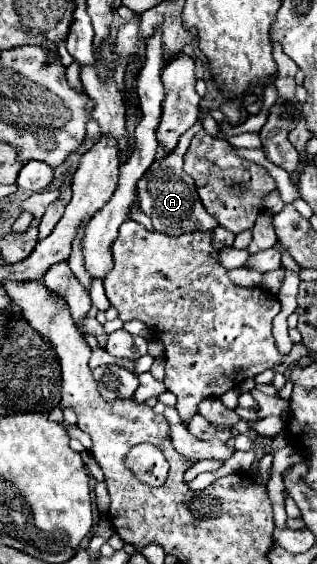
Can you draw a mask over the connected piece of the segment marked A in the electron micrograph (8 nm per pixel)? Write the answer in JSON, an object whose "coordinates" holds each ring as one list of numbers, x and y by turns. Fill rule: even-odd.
{"coordinates":[[199,120,196,123,180,136,177,150,173,154,169,154,167,158,155,160,151,164,149,172,145,172,145,176,139,180,141,210,153,220,153,230,167,234,167,236,181,236,183,232,193,232,193,230,207,232,207,230,215,230,219,226,217,220,211,214,207,214,207,210,203,208,193,180,189,176,185,176,185,172,183,172,185,150,188,150,193,136,203,129]]}

